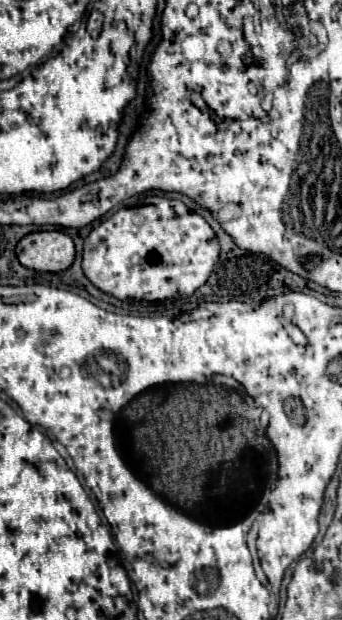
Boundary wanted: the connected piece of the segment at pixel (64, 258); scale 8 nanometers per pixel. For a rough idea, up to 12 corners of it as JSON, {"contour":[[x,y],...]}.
{"contour":[[37,231],[17,243],[23,267],[59,273],[75,259],[63,231]]}

